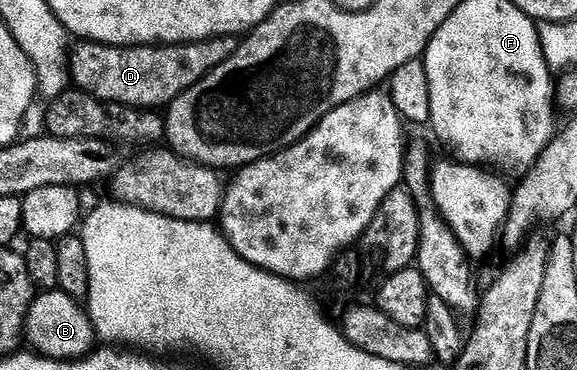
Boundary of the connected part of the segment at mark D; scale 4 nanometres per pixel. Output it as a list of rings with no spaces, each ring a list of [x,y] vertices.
[[[233,37],[210,38],[207,42],[187,42],[181,46],[103,46],[101,42],[83,41],[68,54],[68,78],[77,89],[115,106],[166,108],[183,92],[192,88],[208,72],[224,64],[236,49]]]

